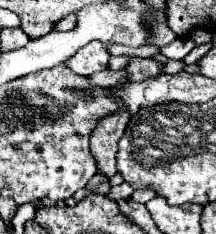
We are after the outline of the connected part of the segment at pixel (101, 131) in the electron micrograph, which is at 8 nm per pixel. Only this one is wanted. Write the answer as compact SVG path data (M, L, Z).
M115 111L115 115L105 115L99 119L95 131L91 131L91 153L97 161L97 169L107 177L113 177L117 173L117 143L129 119L131 115L127 115L127 111Z

